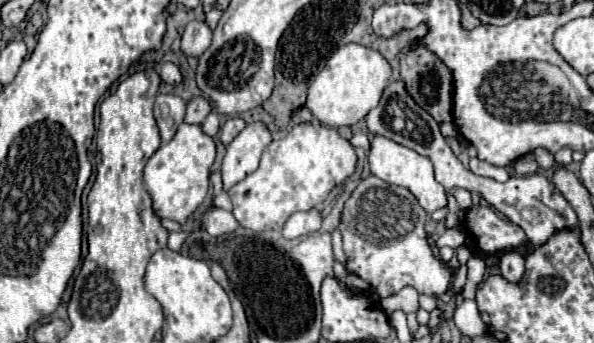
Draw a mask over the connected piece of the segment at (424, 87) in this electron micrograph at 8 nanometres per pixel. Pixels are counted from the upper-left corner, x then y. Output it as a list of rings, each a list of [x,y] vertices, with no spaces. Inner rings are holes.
[[[418,47],[416,51],[400,55],[400,75],[406,83],[412,99],[426,109],[436,121],[452,121],[452,75],[448,67],[428,49]]]

